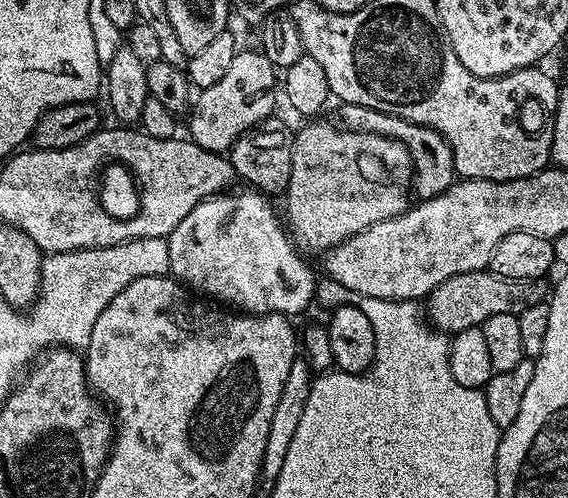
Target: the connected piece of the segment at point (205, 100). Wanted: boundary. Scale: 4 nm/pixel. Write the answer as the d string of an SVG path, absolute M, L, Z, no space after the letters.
M243 48L232 59L227 73L217 83L212 83L212 87L201 90L197 94L196 100L188 113L188 118L190 117L189 140L213 153L225 154L229 151L238 137L241 137L243 133L251 132L269 118L266 116L274 109L274 76L276 76L274 65L261 51L254 50L253 53L252 50Z

